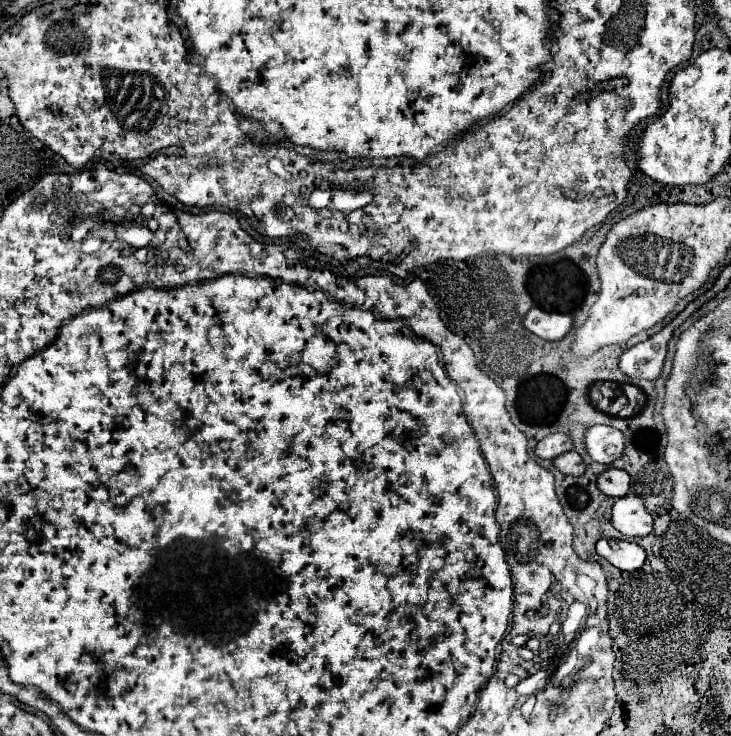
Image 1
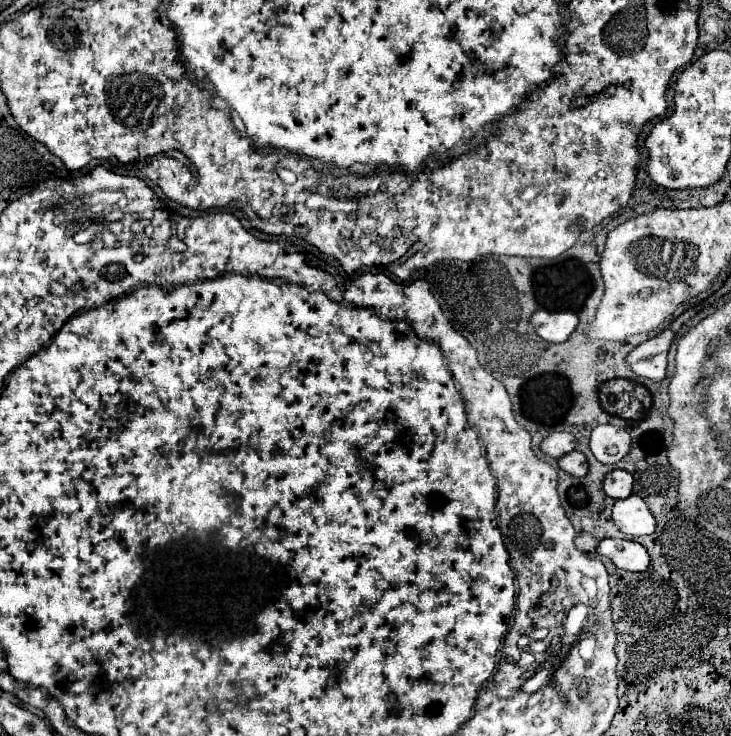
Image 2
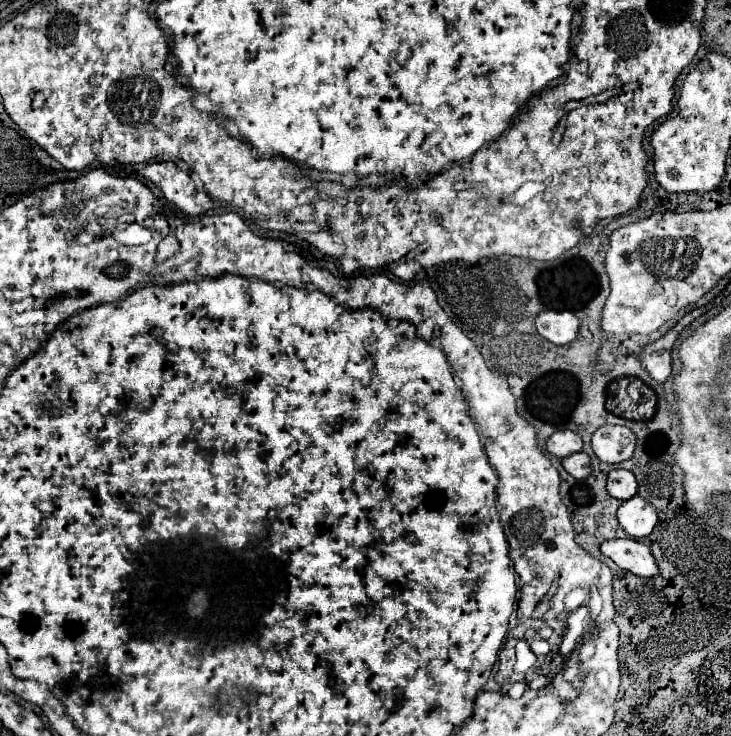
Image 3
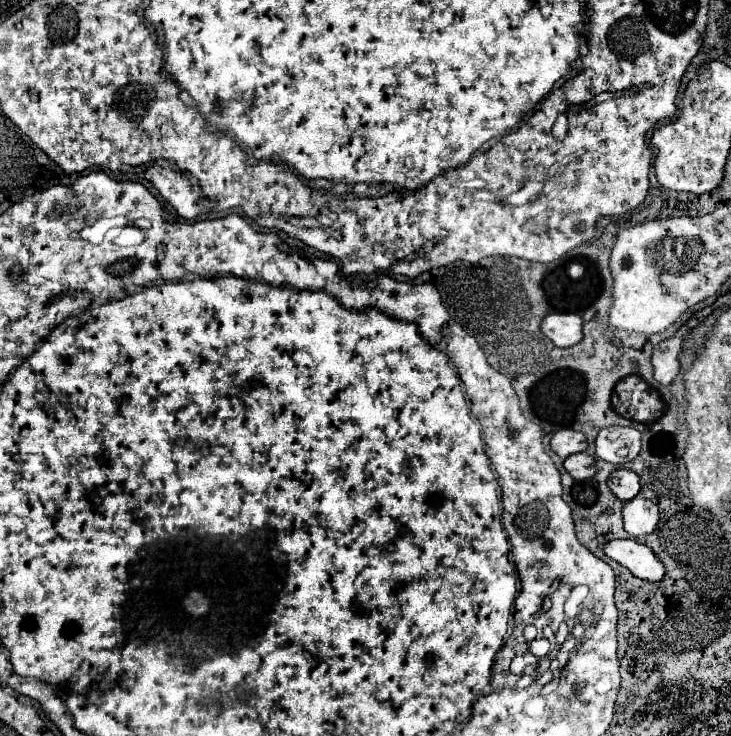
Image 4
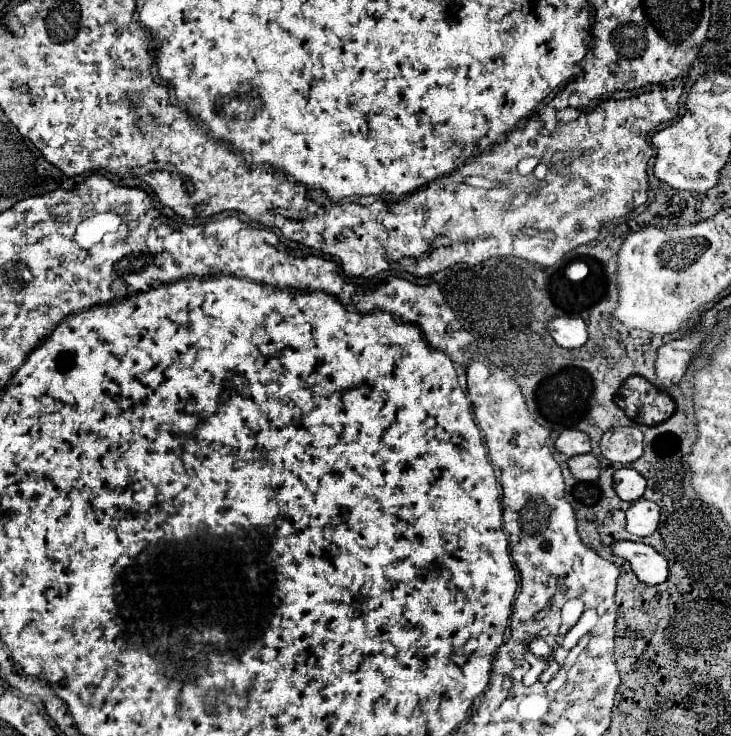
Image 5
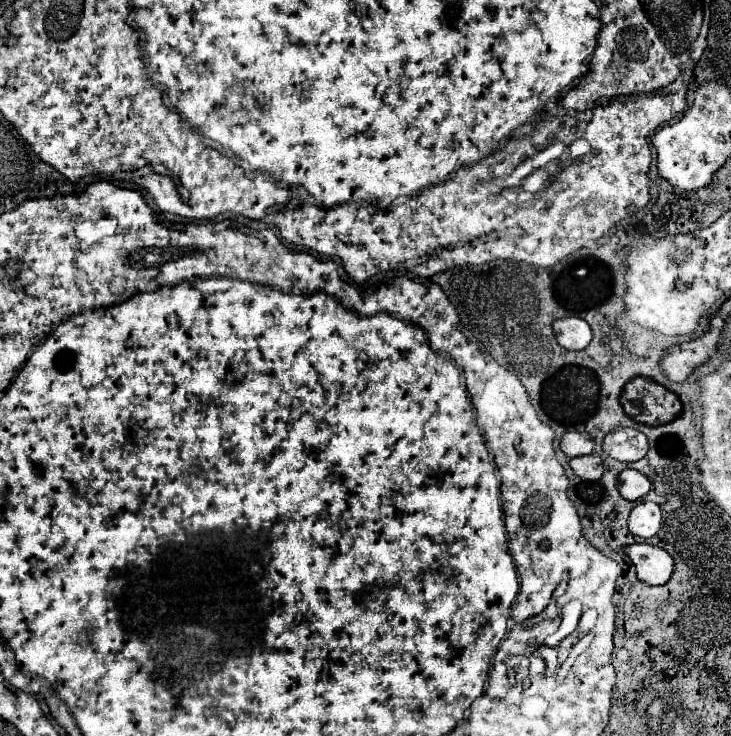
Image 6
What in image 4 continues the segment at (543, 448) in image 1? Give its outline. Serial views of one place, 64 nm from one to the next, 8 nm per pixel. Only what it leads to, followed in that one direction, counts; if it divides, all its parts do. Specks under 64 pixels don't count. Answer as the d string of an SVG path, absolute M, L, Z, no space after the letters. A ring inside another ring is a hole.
M558 430L554 436L552 436L552 442L550 442L552 450L560 456L560 458L568 458L570 454L578 454L578 452L584 452L588 448L586 444L586 436L582 432L576 432L576 430Z

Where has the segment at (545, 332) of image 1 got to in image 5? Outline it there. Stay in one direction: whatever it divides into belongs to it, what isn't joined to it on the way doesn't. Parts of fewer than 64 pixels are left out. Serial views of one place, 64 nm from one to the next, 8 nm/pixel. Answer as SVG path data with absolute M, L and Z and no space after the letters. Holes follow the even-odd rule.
M558 316L552 318L548 324L548 332L552 334L552 338L556 340L558 346L574 350L574 348L582 348L588 340L588 330L582 318L578 316Z

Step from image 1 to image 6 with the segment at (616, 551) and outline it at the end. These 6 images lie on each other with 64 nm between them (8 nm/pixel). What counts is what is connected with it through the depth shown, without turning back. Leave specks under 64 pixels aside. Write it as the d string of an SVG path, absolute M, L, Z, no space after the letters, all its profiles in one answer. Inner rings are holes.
M640 542L640 544L628 546L626 554L632 558L636 566L638 580L650 586L666 584L674 572L674 560L664 548Z

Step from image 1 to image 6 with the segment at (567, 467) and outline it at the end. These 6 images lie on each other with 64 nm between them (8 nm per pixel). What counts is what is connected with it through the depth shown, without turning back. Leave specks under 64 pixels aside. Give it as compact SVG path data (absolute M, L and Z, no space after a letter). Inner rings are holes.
M590 454L590 456L580 456L580 458L572 458L570 460L570 468L574 470L576 476L580 476L582 480L600 480L604 466L600 456Z

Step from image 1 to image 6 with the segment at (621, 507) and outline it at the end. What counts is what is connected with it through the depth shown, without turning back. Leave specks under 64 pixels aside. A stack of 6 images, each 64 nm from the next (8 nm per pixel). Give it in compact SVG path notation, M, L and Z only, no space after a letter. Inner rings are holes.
M640 502L632 508L628 528L640 538L652 538L662 528L662 512L654 502Z

